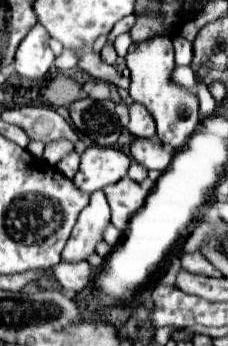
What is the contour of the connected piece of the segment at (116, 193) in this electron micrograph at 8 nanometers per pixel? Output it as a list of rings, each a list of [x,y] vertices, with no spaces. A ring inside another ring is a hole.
[[[126,176],[120,182],[106,186],[104,194],[106,194],[110,210],[112,210],[112,224],[116,228],[120,228],[120,232],[122,232],[126,228],[128,220],[134,216],[134,212],[144,206],[148,190],[144,190],[140,184],[136,184],[134,180],[130,180]]]

